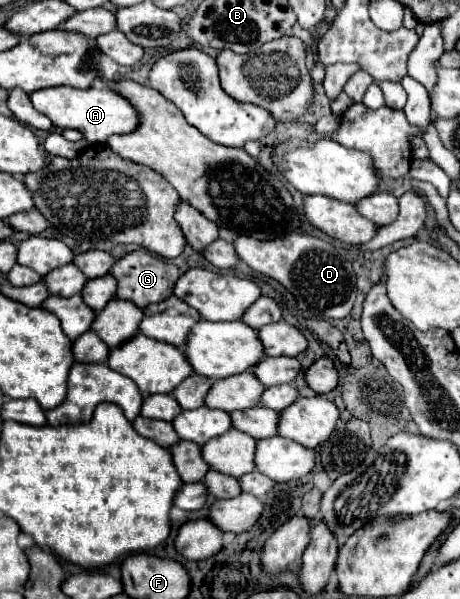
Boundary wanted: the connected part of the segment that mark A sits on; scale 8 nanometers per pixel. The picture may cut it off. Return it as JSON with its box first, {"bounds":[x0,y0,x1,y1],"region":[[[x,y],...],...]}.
{"bounds":[30,87,138,143],"region":[[[50,87],[30,93],[30,103],[38,113],[46,115],[56,127],[60,129],[70,127],[80,131],[88,143],[106,143],[110,135],[130,133],[138,125],[138,117],[136,117],[138,113],[134,111],[134,107],[130,107],[126,99],[120,99],[120,95],[114,93],[112,89]]]}

